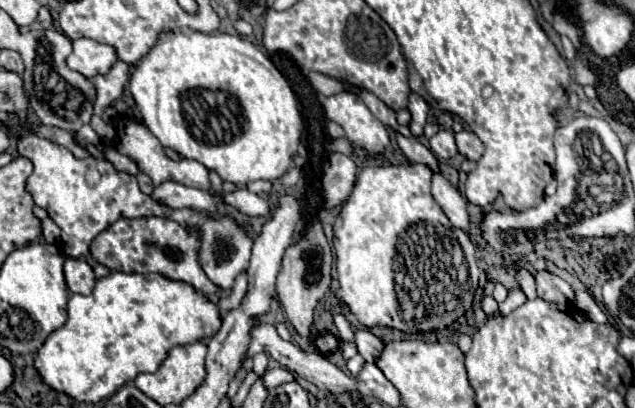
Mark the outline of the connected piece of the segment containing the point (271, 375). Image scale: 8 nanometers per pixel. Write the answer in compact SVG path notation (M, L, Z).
M277 366L277 368L273 368L273 370L267 370L267 372L261 376L261 380L263 380L265 390L271 390L271 388L275 388L275 386L283 384L283 382L293 380L293 374L291 374L289 370L285 370L285 368Z

